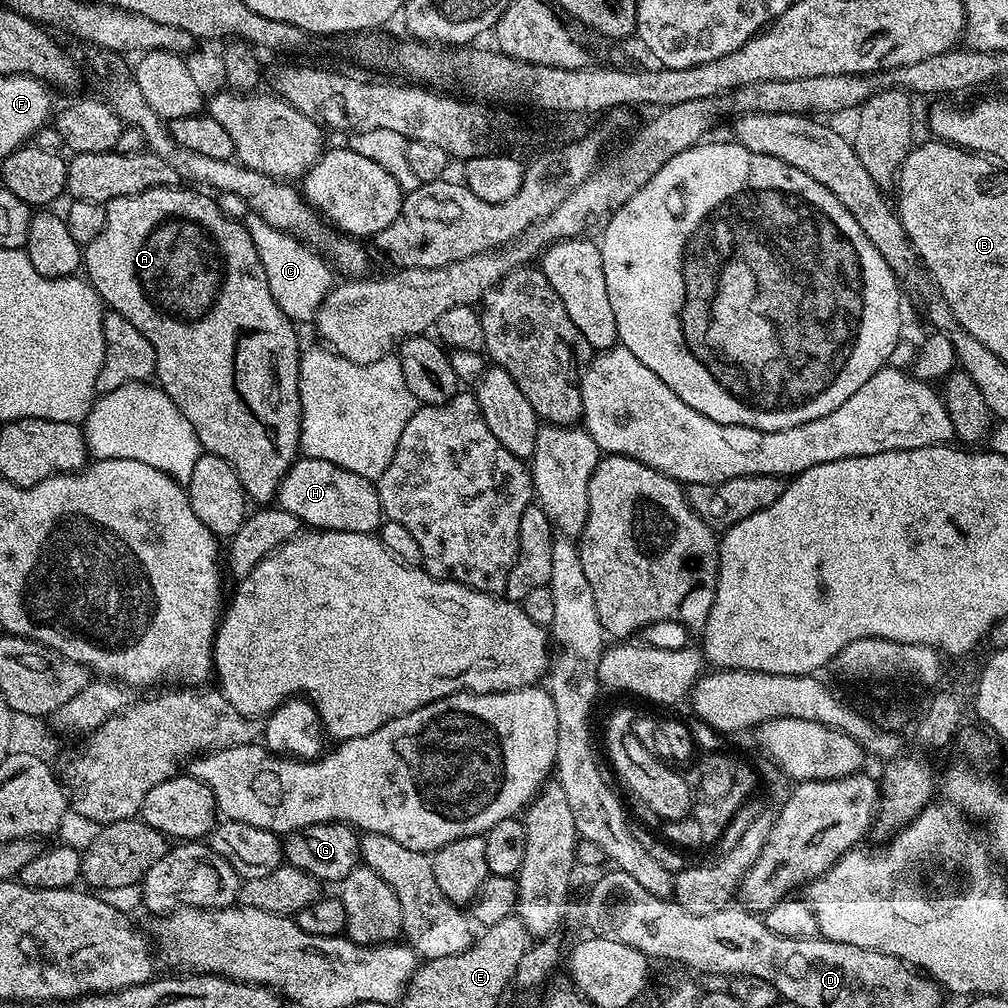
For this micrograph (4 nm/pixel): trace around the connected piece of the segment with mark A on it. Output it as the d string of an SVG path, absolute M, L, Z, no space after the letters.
M188 186L179 188L155 188L133 196L119 196L106 204L106 226L102 226L102 234L94 238L82 252L82 272L92 289L100 295L101 301L111 311L120 312L130 326L134 326L154 346L156 359L155 379L158 387L169 396L178 410L186 416L198 436L203 451L210 456L222 458L222 462L230 462L230 470L238 474L238 482L242 482L245 497L253 505L268 506L275 501L276 492L280 488L282 478L290 470L290 466L298 459L300 452L300 358L302 347L296 337L297 325L274 302L274 294L270 294L270 286L266 282L266 270L262 270L262 258L258 258L258 250L254 250L254 241L245 230L239 219L227 216L215 199L208 197L200 190Z

